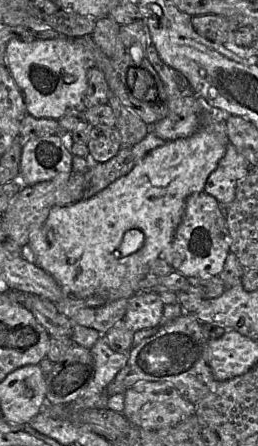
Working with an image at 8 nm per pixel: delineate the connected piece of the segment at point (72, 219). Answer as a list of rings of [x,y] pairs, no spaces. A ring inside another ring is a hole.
[[[218,109],[208,110],[210,120],[191,136],[166,141],[153,149],[128,174],[115,180],[95,196],[70,205],[53,207],[28,247],[21,247],[22,254],[50,274],[62,287],[66,297],[83,299],[102,294],[110,298],[131,298],[137,292],[140,280],[147,275],[150,264],[161,257],[172,242],[182,219],[186,199],[191,194],[204,190],[208,177],[226,152],[229,140],[225,120],[229,115]],[[134,229],[142,231],[144,243],[136,252],[122,256],[122,239],[127,231]]]

